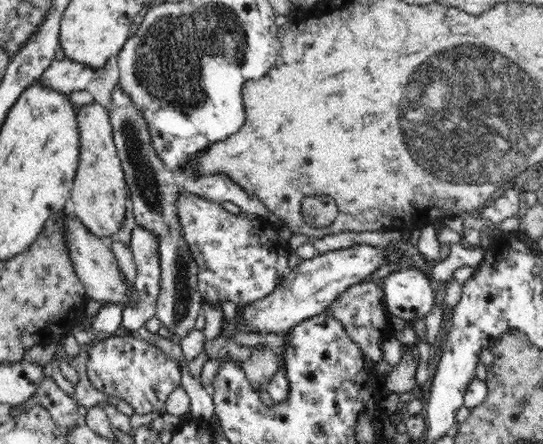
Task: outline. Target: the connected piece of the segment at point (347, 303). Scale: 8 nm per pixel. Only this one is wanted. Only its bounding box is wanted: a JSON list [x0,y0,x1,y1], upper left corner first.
[322,282,393,364]

